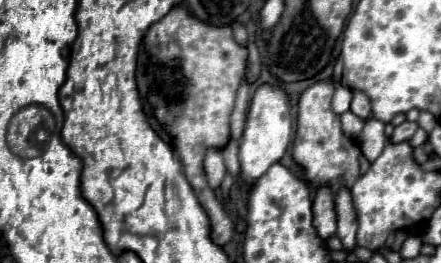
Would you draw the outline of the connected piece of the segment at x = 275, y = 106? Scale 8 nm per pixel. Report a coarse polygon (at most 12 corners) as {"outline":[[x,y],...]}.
{"outline":[[262,84],[240,140],[246,186],[288,150],[286,94]]}

